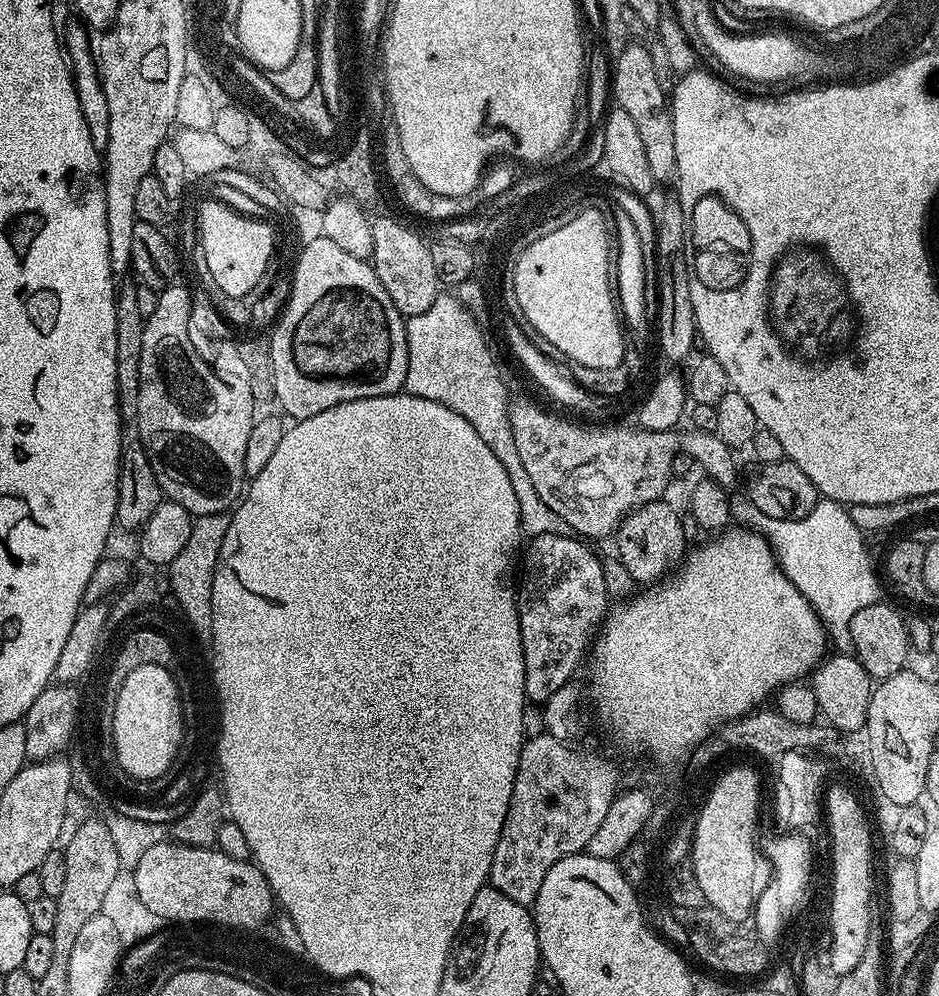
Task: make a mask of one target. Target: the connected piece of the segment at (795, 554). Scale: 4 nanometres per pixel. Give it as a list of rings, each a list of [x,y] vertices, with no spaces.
[[[822,498],[806,518],[794,520],[774,519],[756,509],[745,509],[739,523],[755,527],[767,540],[778,565],[825,623],[831,647],[839,655],[853,655],[849,623],[859,610],[879,603],[882,590],[872,568],[865,535],[855,526],[848,508],[836,500]]]

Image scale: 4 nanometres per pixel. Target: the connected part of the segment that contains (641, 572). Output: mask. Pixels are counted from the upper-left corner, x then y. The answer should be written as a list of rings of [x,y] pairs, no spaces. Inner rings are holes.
[[[667,499],[652,500],[644,504],[641,508],[635,508],[633,512],[627,513],[620,527],[614,533],[618,558],[626,570],[630,570],[630,578],[634,578],[637,585],[651,586],[664,579],[683,561],[686,555],[684,548],[684,520],[676,513],[676,508],[672,504],[667,504]]]

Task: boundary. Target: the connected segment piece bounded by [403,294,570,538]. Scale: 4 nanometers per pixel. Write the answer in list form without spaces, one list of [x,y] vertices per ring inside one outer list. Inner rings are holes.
[[[438,295],[422,314],[407,317],[404,329],[408,369],[403,391],[409,396],[438,402],[454,410],[454,414],[462,414],[462,418],[466,418],[466,422],[478,430],[478,438],[482,438],[482,442],[494,450],[494,458],[498,458],[498,462],[506,466],[506,474],[510,474],[510,486],[514,486],[514,494],[518,494],[520,530],[525,537],[569,535],[570,529],[566,522],[562,522],[562,518],[554,514],[554,510],[550,510],[542,498],[538,498],[534,482],[530,482],[530,474],[526,474],[526,466],[522,466],[522,458],[518,458],[518,446],[514,446],[514,430],[510,428],[508,417],[508,388],[484,341],[485,331],[468,320],[462,300],[455,295]]]

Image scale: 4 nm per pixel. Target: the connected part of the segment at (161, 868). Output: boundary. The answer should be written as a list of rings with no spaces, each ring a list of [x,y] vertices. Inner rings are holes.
[[[149,843],[130,872],[138,898],[151,913],[160,915],[164,922],[223,919],[257,930],[263,929],[268,919],[273,919],[274,897],[262,870],[255,864],[230,858],[215,847],[195,848],[189,844],[167,843]]]

